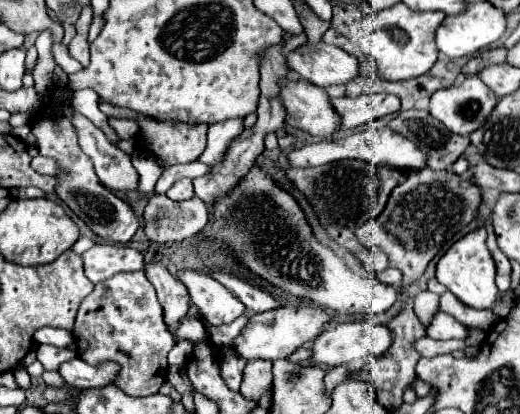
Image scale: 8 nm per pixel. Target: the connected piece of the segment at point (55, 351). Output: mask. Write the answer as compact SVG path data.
M41 344L37 348L37 360L43 364L45 370L59 370L59 366L63 362L73 360L78 356L77 351L55 348L55 346L47 346L47 344Z

